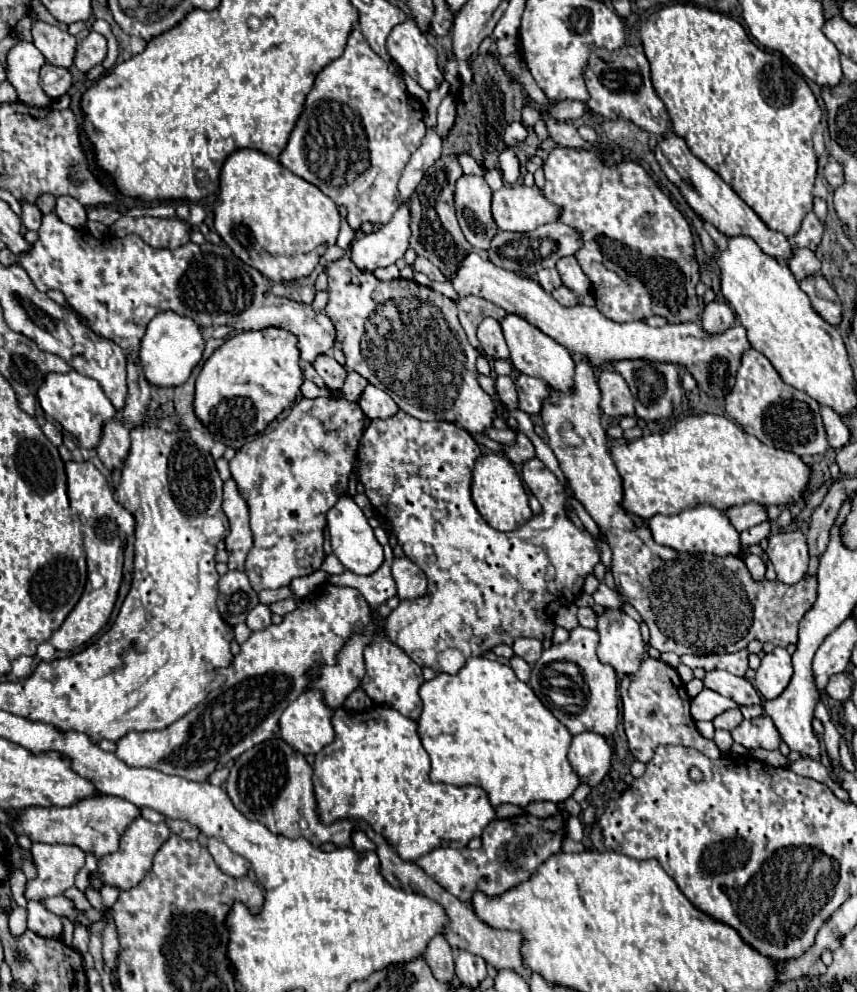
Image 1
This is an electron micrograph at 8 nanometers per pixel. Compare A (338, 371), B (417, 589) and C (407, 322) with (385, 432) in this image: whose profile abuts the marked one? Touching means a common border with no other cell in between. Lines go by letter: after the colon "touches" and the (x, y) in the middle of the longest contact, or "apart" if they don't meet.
A: apart
B: touches (424, 575)
C: touches (437, 420)

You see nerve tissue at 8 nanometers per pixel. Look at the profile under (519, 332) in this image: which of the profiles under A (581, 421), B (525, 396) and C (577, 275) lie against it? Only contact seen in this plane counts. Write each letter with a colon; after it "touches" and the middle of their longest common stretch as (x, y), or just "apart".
A: touches (572, 382)
B: touches (536, 377)
C: apart

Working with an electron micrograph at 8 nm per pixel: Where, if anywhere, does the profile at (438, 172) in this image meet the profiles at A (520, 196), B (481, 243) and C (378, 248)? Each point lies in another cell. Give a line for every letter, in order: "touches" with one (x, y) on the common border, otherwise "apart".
A: apart
B: touches (456, 214)
C: touches (408, 224)

